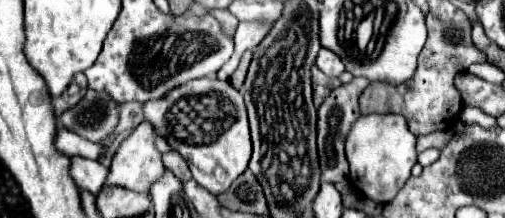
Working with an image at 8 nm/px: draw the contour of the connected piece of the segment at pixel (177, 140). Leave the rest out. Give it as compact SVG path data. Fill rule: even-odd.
M217 78L191 80L155 102L145 102L143 114L155 132L187 160L193 178L211 194L221 194L247 170L251 158L247 110L243 96L229 82L221 82Z

